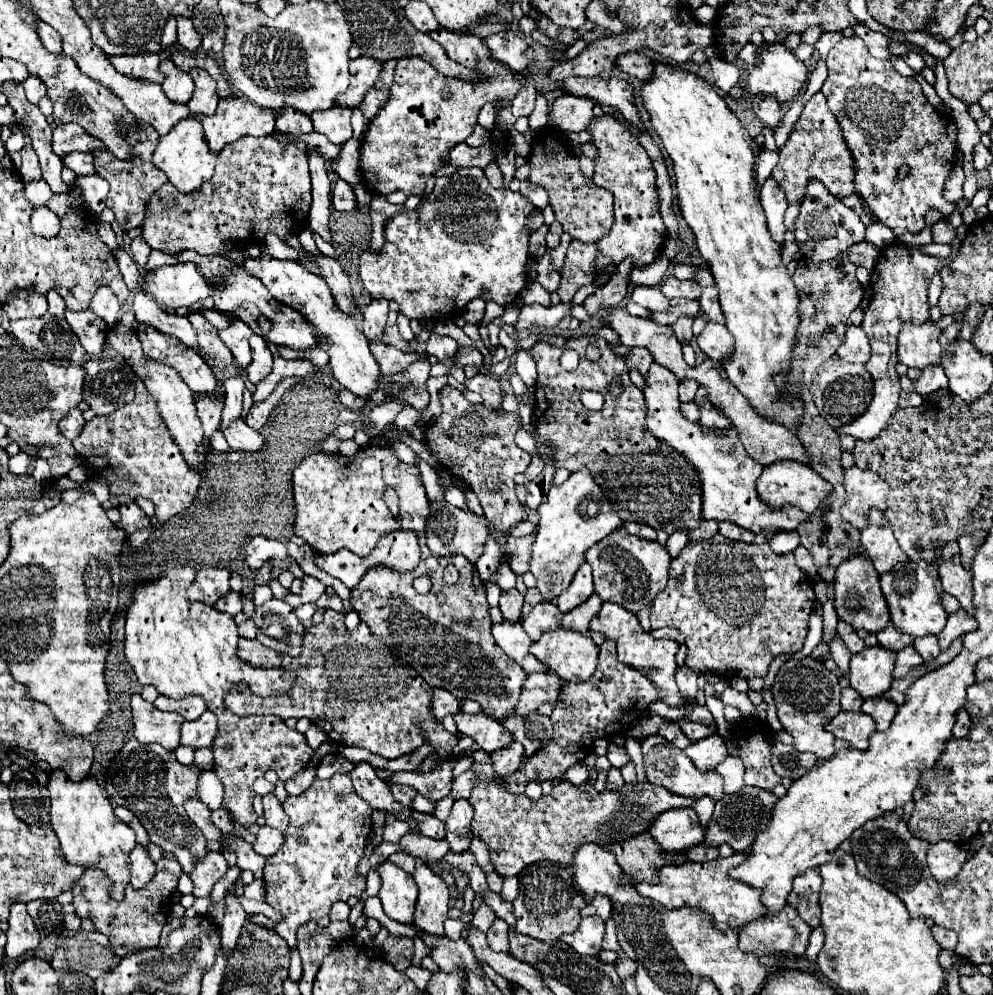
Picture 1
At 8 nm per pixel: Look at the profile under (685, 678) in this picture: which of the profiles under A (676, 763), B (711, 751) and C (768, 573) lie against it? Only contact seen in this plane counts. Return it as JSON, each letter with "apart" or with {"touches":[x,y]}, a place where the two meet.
{"A":"apart","B":"apart","C":{"touches":[692,669]}}

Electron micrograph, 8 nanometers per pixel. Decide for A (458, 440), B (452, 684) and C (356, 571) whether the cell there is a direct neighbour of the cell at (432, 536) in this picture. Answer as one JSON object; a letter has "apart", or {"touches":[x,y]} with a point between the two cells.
{"A":{"touches":[486,539]},"B":{"touches":[457,554]},"C":"apart"}

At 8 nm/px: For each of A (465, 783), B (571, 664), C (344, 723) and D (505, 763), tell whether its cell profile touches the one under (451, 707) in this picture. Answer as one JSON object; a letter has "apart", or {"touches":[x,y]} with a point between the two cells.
{"A":"apart","B":"apart","C":{"touches":[431,704]},"D":"apart"}

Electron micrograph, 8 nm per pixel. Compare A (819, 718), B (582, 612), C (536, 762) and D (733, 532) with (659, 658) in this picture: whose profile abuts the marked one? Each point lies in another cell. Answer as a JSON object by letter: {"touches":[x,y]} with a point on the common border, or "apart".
{"A":"apart","B":{"touches":[593,616]},"C":{"touches":[633,667]},"D":"apart"}

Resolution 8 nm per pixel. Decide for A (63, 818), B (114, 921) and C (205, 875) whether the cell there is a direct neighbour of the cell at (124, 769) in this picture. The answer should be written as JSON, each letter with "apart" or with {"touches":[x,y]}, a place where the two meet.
{"A":{"touches":[109,798]},"B":{"touches":[178,862]},"C":{"touches":[198,859]}}

